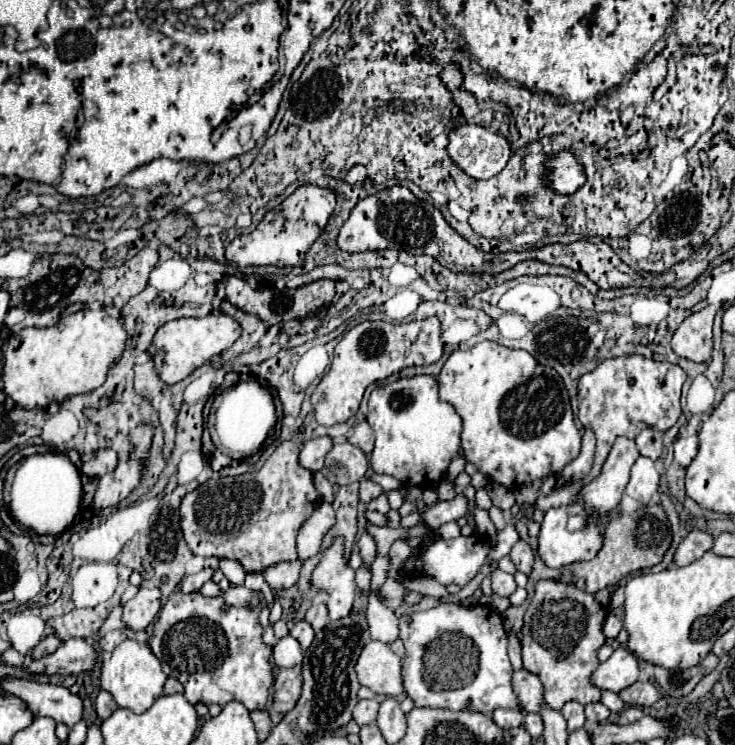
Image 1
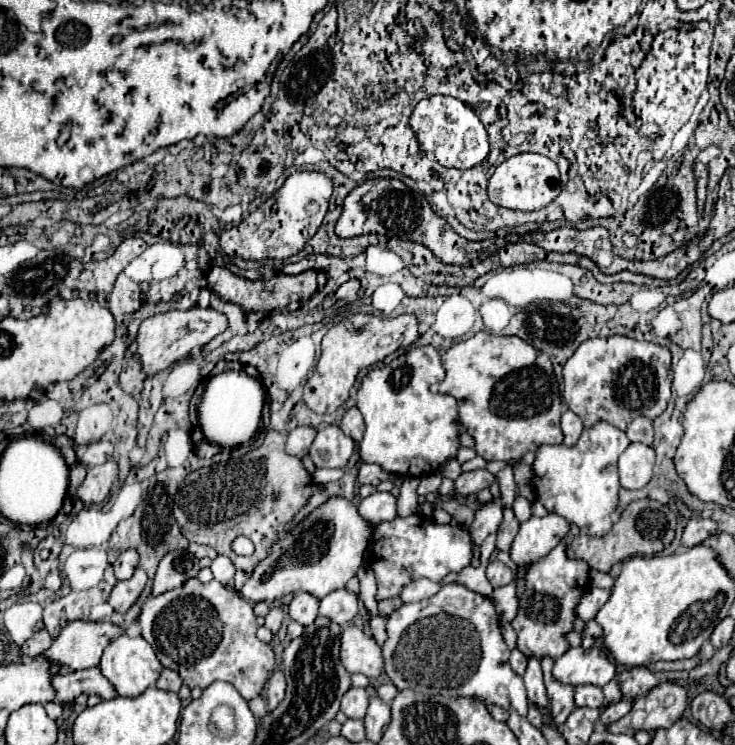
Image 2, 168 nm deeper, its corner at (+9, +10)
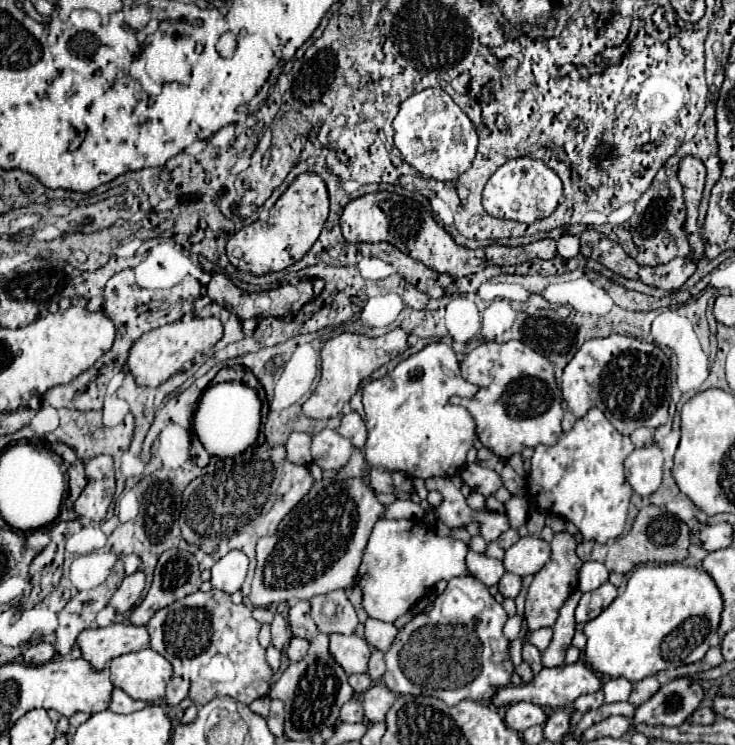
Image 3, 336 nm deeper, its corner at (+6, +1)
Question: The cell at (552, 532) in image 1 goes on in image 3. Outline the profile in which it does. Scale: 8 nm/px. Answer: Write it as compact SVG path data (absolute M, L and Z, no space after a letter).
M521 537L513 547L505 551L505 571L519 577L537 575L551 559L551 545L539 537Z

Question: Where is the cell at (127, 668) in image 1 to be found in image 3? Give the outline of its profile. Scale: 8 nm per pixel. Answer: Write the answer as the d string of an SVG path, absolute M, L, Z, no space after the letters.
M141 649L111 659L109 673L111 683L137 701L161 699L171 681L169 661L153 649Z

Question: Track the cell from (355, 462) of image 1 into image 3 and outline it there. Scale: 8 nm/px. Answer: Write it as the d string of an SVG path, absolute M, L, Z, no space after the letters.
M323 429L321 433L313 435L313 445L311 445L311 455L313 463L319 465L321 469L343 469L353 453L353 443L349 439L341 437L333 429Z

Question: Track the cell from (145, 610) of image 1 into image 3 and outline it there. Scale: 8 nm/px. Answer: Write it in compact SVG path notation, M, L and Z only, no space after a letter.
M137 571L129 577L123 579L121 587L115 591L115 595L111 597L109 605L117 611L117 613L127 613L133 609L133 605L137 603L137 599L141 597L141 593L145 587L145 573Z

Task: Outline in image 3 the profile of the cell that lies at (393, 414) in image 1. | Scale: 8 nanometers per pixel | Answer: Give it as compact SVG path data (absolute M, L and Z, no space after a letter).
M431 343L419 353L403 359L391 373L377 381L369 381L363 387L363 403L365 403L365 425L367 425L367 443L365 443L365 459L369 467L379 471L401 471L411 479L429 479L429 477L453 477L465 465L465 455L475 441L475 423L465 407L455 407L449 403L451 395L471 397L477 387L461 379L459 375L459 359L453 349L445 343Z

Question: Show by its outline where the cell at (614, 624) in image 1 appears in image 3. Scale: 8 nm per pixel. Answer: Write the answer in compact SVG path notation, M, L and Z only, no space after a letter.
M607 581L605 585L601 585L595 591L583 593L577 609L575 609L575 621L577 623L589 623L591 619L595 619L605 607L609 607L609 603L613 603L613 599L617 597L617 589Z

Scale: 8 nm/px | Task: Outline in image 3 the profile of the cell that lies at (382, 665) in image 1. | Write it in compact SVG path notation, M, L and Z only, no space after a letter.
M331 635L329 637L329 649L333 653L333 657L337 659L337 663L345 669L347 675L355 675L355 673L365 673L367 671L367 663L371 657L371 649L367 645L365 639L357 637L357 635Z

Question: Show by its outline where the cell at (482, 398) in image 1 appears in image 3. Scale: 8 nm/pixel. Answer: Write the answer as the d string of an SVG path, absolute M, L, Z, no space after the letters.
M521 341L481 343L459 363L461 377L477 387L473 397L451 397L451 405L463 405L475 419L483 447L499 459L509 459L527 447L555 445L561 437L563 397L555 383L553 363Z

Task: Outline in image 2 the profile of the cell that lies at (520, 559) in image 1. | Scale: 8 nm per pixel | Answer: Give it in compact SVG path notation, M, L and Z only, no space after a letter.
M506 508L504 510L504 520L502 520L500 528L498 528L498 538L496 538L496 548L498 550L506 550L506 552L510 550L510 544L512 544L516 532L518 532L518 526L520 524L514 518L514 512L510 508Z

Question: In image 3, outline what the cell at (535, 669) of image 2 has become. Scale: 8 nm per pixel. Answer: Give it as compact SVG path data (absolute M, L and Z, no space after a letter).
M529 641L523 643L523 661L531 665L533 669L533 675L537 675L541 669L543 669L543 663L541 663L541 653L535 645L531 645Z

